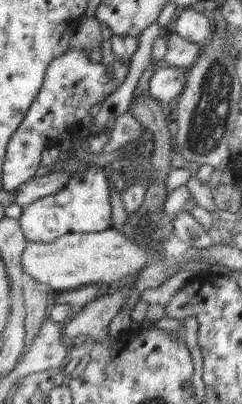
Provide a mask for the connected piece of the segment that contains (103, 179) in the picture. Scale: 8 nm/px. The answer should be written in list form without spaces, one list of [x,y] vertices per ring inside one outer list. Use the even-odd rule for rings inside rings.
[[[89,165],[80,177],[75,175],[58,192],[23,206],[19,223],[28,241],[52,243],[66,233],[98,233],[112,228],[110,183],[100,165]]]

